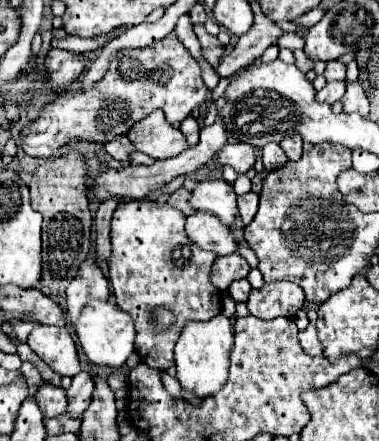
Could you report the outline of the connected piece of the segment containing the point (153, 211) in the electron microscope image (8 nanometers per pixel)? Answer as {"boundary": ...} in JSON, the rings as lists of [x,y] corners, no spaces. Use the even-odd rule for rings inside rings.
{"boundary":[[[126,200],[120,202],[118,208],[114,210],[112,216],[112,260],[110,260],[110,280],[114,286],[114,296],[116,302],[122,310],[126,310],[136,324],[136,352],[140,358],[156,370],[166,370],[174,364],[174,344],[184,328],[186,322],[190,320],[210,320],[222,310],[222,298],[216,286],[210,282],[210,268],[212,262],[216,260],[214,252],[202,250],[198,244],[194,244],[186,232],[184,232],[184,220],[186,216],[172,208],[170,204],[158,206],[154,200]],[[156,306],[166,306],[174,312],[176,320],[170,328],[166,328],[166,334],[144,334],[144,312],[152,310]]]}

